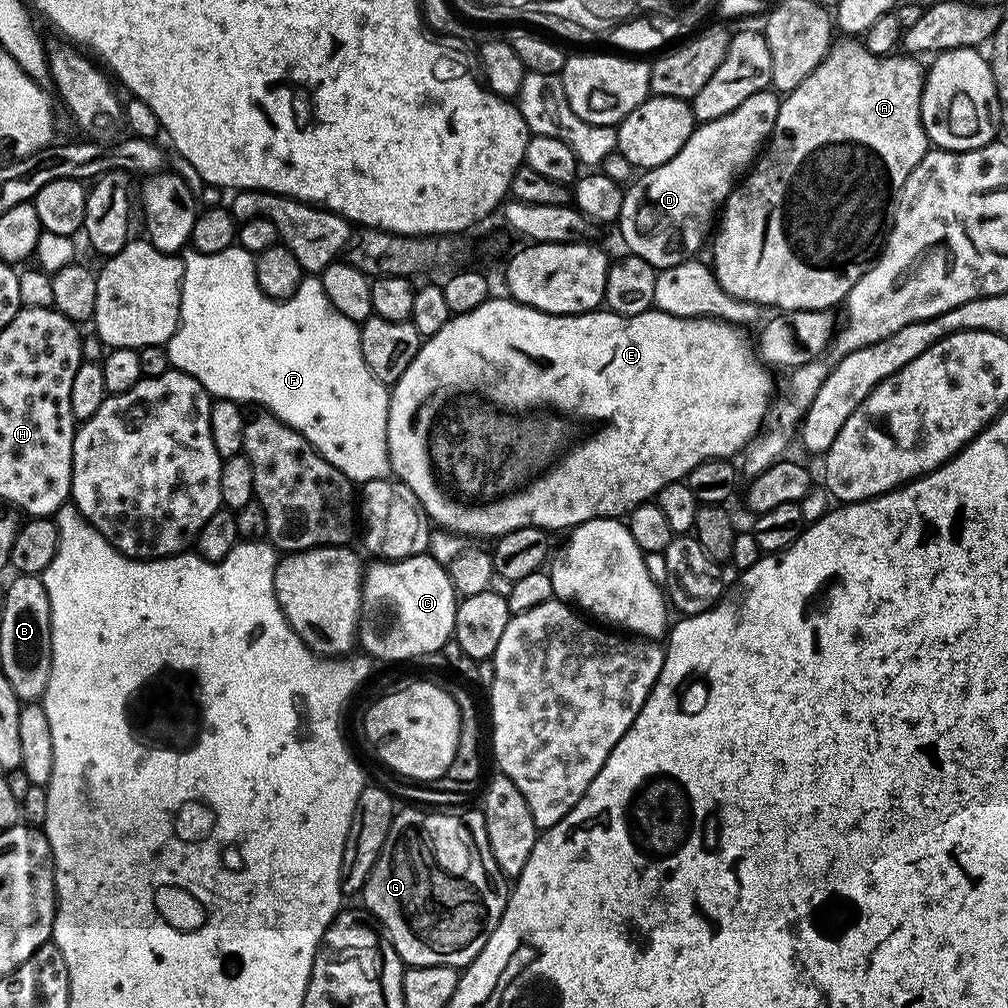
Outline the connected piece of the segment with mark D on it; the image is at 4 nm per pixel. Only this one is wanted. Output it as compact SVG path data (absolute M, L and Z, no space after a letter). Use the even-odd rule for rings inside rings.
M765 90L758 94L750 94L742 106L730 110L717 120L703 121L699 126L693 128L686 146L670 158L670 162L662 162L662 166L649 168L643 173L644 176L633 179L627 185L620 211L618 227L620 236L629 253L654 266L657 270L678 266L682 262L693 259L696 252L709 239L714 228L714 221L718 213L723 209L725 200L736 187L738 181L751 169L761 155L762 149L767 145L771 136L778 110L780 109L781 97L775 91Z

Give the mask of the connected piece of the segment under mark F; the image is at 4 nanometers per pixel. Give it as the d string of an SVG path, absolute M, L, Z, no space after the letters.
M233 246L218 254L189 255L184 260L180 295L180 327L167 342L169 365L195 376L213 398L265 404L271 415L303 434L321 456L353 482L383 480L390 472L388 457L389 389L366 366L360 349L360 330L326 298L322 282L308 274L292 296L275 302L256 285L253 253Z

